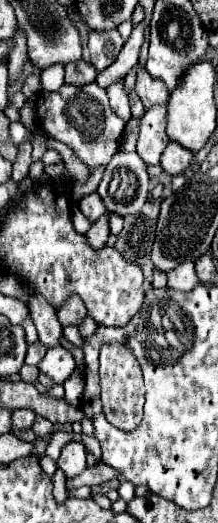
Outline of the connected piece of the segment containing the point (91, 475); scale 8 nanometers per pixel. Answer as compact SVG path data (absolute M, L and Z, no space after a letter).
M98 463L94 467L88 467L86 471L82 471L82 475L76 475L74 479L66 479L66 487L82 487L82 485L102 485L104 481L110 479L118 479L118 471L114 471L114 467L106 467L106 463Z

